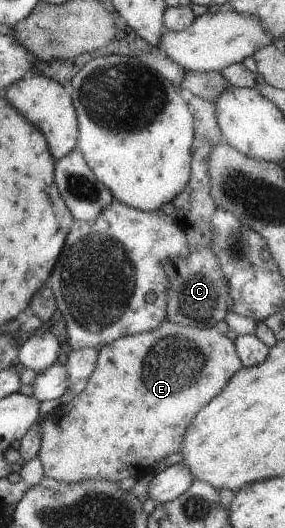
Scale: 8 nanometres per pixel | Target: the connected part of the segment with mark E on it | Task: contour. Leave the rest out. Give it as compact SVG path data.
M162 322L159 328L155 330L119 337L99 349L96 367L93 374L89 377L87 386L79 394L73 396L71 400L61 402L53 411L47 413L44 416L44 421L40 425L42 443L38 456L42 460L45 477L54 478L59 482L74 483L81 482L81 480L85 479L100 478L121 481L123 478L129 476L136 476L139 480L147 474L153 473L153 466L155 464L161 463L162 460L170 454L182 450L184 434L187 432L187 427L191 424L195 415L208 402L211 402L213 398L223 390L223 387L229 382L229 379L243 367L235 350L234 342L231 341L227 335L219 332L216 326L195 328L181 326L181 324L173 324L173 322Z

